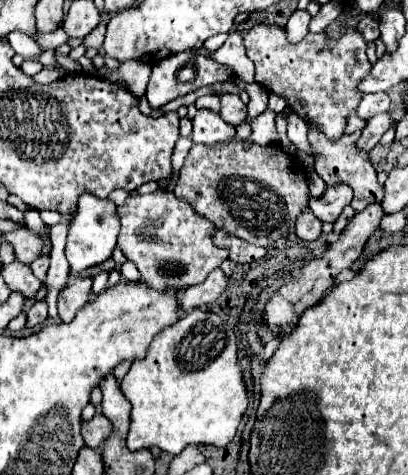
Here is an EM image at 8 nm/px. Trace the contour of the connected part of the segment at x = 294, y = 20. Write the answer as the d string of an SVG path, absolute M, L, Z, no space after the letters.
M296 10L296 12L290 16L288 24L284 26L288 42L298 44L300 40L304 40L304 36L308 34L308 24L310 24L310 14L308 14L306 10Z

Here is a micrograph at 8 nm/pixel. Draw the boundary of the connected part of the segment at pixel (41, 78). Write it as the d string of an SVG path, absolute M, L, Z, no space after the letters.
M57 64L57 66L52 69L44 67L41 72L37 73L32 78L36 83L49 84L62 78L62 76L66 76L66 71L59 64Z

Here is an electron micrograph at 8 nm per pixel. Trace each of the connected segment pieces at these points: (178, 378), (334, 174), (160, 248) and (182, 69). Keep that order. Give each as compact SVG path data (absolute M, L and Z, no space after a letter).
M198 308L180 318L176 324L164 328L152 340L146 356L142 360L134 360L120 388L132 404L130 430L126 440L132 452L156 446L162 452L176 456L190 444L212 444L224 448L232 442L248 408L248 394L242 380L242 370L238 366L236 334L218 314L202 312Z
M308 128L308 142L312 146L312 150L316 152L316 172L318 176L326 182L326 186L336 186L336 184L348 184L350 188L354 188L354 200L352 200L352 208L356 212L362 212L368 204L372 202L380 202L384 198L384 186L378 184L376 180L376 170L368 160L366 152L356 150L356 138L360 136L360 132L354 134L344 134L340 136L340 140L328 140L320 128Z
M164 190L142 196L128 196L126 202L118 206L118 248L128 260L136 264L138 272L142 274L142 282L148 284L148 288L154 288L158 292L172 288L180 292L188 286L204 282L206 276L212 270L220 268L220 264L228 258L228 250L218 248L212 240L216 226L188 206L188 202Z
M194 52L172 54L152 68L152 76L150 76L150 82L148 82L148 88L146 88L146 98L148 98L150 108L158 110L178 96L186 96L188 92L194 92L202 86L212 86L212 84L226 82L226 80L232 80L232 78L234 78L234 70L230 66L216 62L210 56L202 56L202 54L194 54Z

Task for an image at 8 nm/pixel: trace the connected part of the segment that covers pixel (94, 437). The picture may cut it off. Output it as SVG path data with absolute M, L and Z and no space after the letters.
M96 412L94 414L94 418L92 420L88 420L88 422L82 422L82 436L84 436L84 446L88 446L88 448L100 448L102 446L102 442L106 440L106 436L110 434L110 430L112 430L112 426L110 426L110 422L100 414L100 412Z

